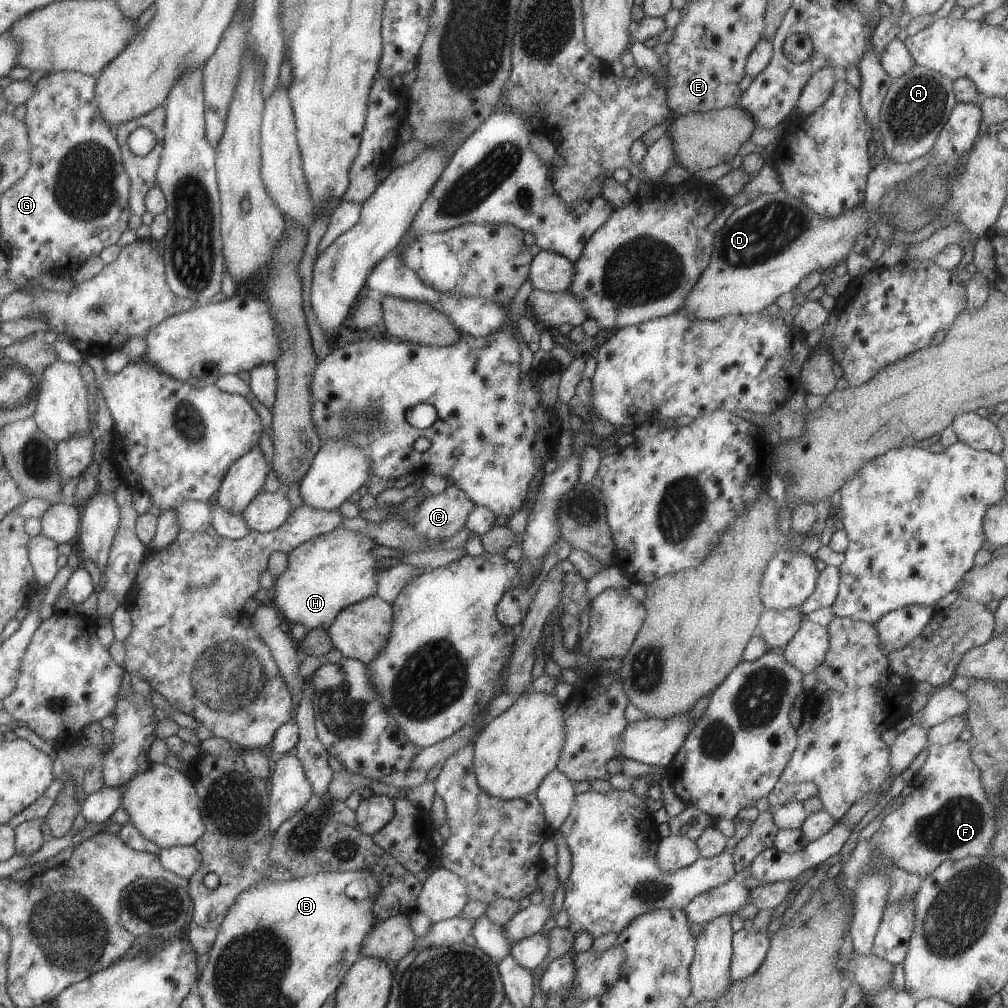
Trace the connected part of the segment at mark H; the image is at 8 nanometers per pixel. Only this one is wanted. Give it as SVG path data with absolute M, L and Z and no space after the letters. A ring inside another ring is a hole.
M340 526L309 538L287 552L287 566L274 579L271 604L290 626L301 624L307 630L327 630L341 610L375 596L377 572L382 569L377 568L377 559L371 556L373 546L375 540Z

